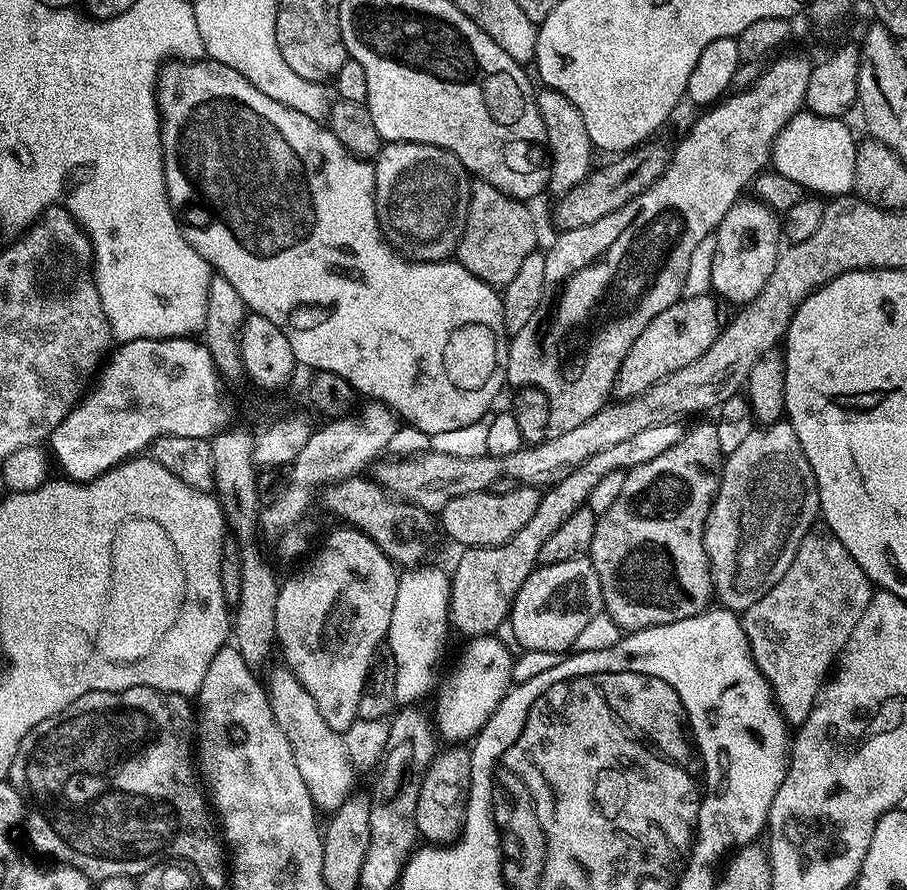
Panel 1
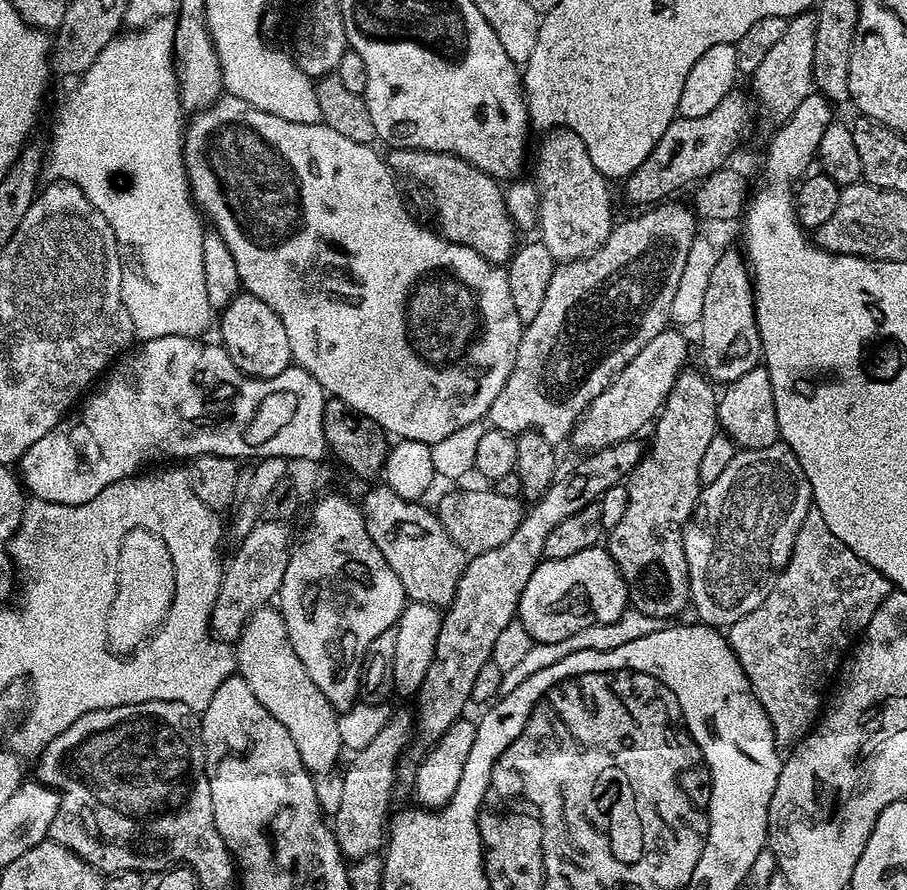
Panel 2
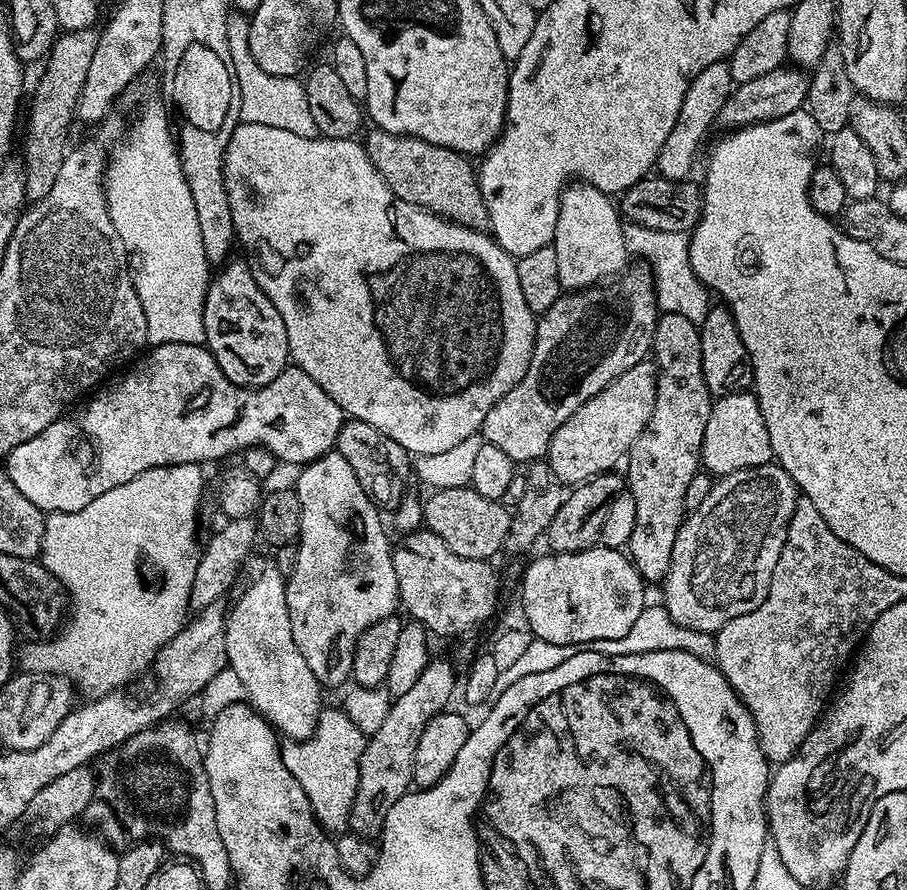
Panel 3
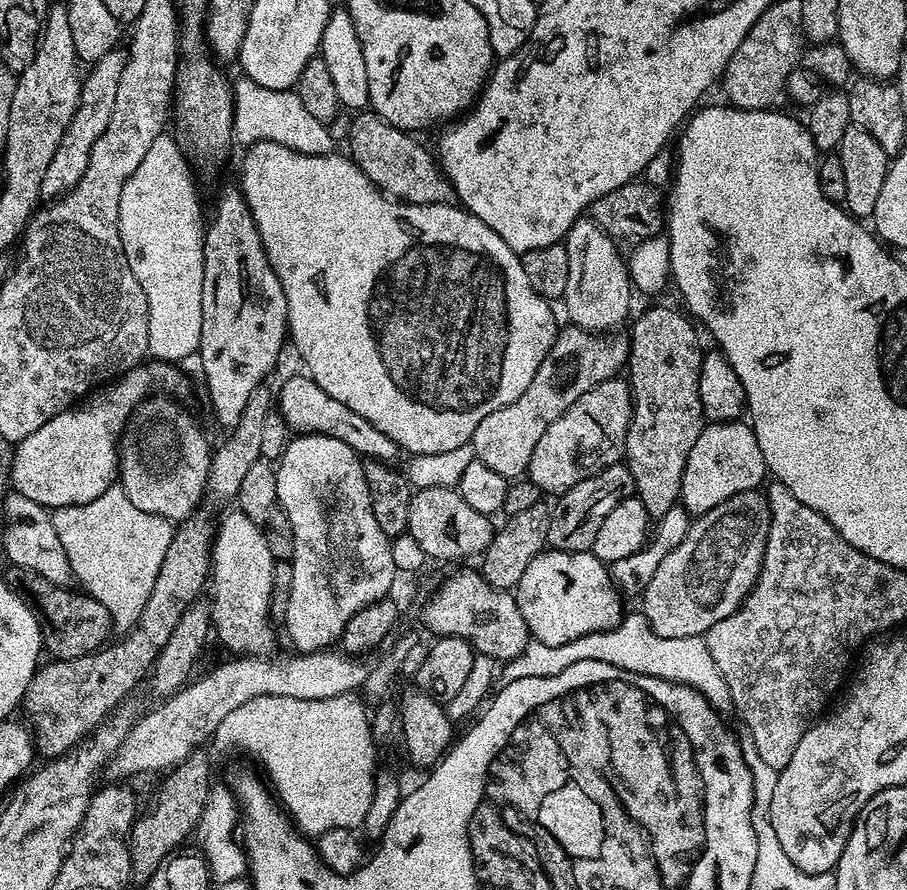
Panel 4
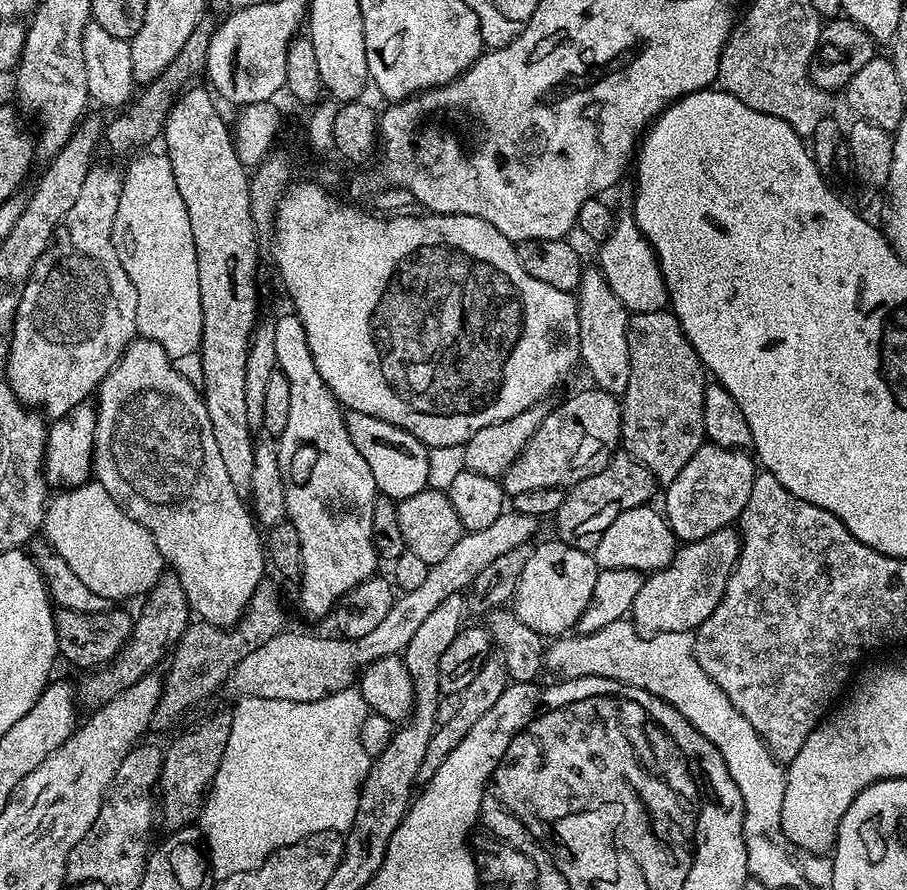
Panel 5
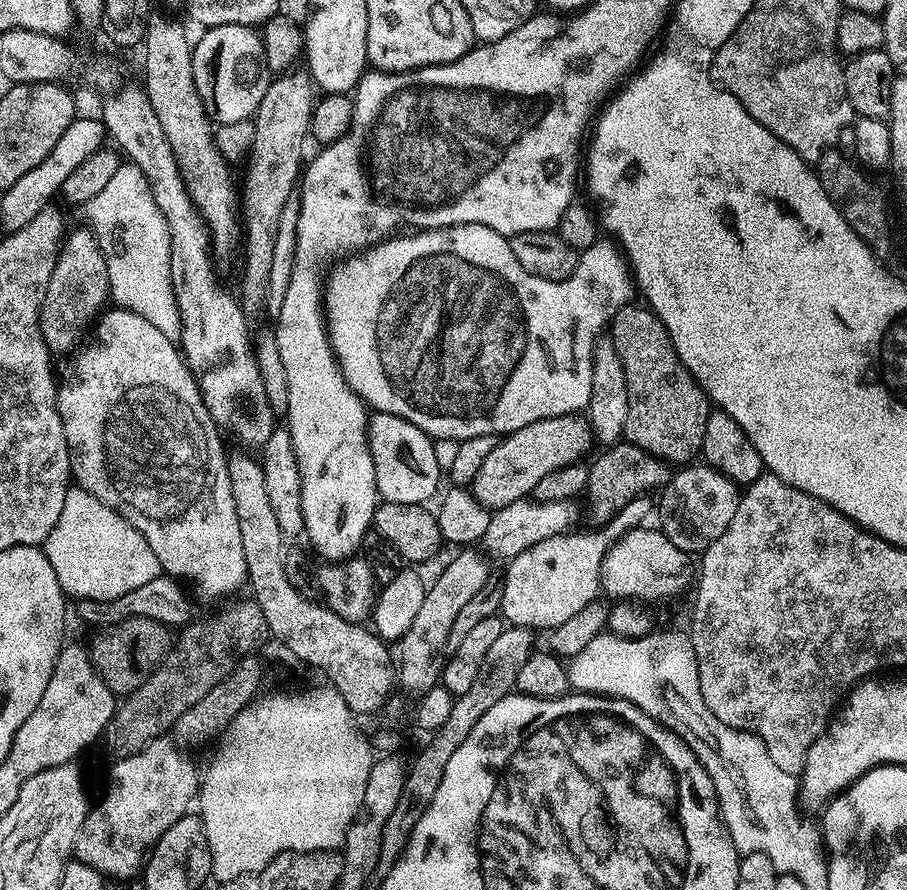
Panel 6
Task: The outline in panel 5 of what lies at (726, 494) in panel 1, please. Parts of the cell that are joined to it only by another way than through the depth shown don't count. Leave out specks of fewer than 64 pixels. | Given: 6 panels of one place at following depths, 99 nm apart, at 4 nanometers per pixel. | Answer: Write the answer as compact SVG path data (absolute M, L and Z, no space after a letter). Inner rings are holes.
M735 527L718 529L708 537L677 547L676 556L665 568L651 573L634 598L630 611L630 619L637 629L644 634L657 632L692 632L700 627L718 606L722 594L726 590L726 582L730 578L736 559L740 556L740 533Z

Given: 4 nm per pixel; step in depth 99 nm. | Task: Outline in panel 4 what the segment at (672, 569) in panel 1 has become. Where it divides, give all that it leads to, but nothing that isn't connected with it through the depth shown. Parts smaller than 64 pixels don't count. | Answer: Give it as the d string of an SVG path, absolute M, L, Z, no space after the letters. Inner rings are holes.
M648 308L631 321L626 379L634 393L634 411L624 456L630 474L634 474L635 495L652 518L664 516L681 499L680 487L690 450L706 425L698 394L705 349L700 348L697 325L681 309L680 312L676 308Z

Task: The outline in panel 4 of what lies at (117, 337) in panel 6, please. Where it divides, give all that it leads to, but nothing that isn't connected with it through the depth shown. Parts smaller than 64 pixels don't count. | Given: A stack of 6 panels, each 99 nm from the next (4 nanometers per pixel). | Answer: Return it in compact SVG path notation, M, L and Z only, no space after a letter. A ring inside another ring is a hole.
M153 394L143 400L136 411L132 413L131 423L125 427L119 441L118 441L118 484L124 489L126 498L130 498L130 502L134 502L134 506L138 506L138 510L142 510L146 514L154 514L160 516L164 520L179 522L188 519L193 512L197 511L200 499L205 499L206 489L208 486L208 475L210 474L210 462L212 461L212 452L210 451L210 444L208 448L208 440L204 437L204 432L198 425L192 421L192 416L180 404L175 404L175 399L169 398L164 394ZM239 510L219 517L210 557L210 611L215 639L217 636L232 651L229 653L263 656L273 651L276 636L269 615L273 563L261 525L250 522Z

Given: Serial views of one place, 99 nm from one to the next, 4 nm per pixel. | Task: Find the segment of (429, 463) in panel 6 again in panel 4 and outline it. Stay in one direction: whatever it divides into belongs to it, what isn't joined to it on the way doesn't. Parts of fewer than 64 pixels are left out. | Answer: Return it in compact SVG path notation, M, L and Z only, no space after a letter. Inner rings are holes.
M307 375L292 376L281 386L280 392L278 388L278 413L293 433L333 436L338 438L338 442L346 442L346 446L369 461L392 462L398 455L396 443L386 438L378 426L366 422L362 414L354 414L350 406L342 406L342 402L330 398L326 390L319 388Z

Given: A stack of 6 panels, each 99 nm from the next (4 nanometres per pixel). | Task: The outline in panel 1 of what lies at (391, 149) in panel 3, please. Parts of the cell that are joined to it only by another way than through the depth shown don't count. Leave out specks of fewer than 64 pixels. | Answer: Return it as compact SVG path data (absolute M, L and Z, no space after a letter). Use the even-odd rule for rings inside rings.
M483 182L471 185L468 193L468 213L464 219L464 229L456 243L455 259L470 274L482 282L500 290L514 279L514 274L522 266L526 254L537 251L536 220L529 205L514 196L502 194L494 186Z

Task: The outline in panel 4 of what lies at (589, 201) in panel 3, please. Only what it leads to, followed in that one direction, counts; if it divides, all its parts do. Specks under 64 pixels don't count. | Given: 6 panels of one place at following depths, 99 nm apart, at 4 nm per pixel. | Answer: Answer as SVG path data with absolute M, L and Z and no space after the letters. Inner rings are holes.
M581 218L572 224L572 229L562 241L570 258L570 271L566 277L566 290L562 305L568 311L573 325L587 332L608 334L624 319L629 319L634 289L628 274L625 257L616 249L617 241L607 235L591 218Z

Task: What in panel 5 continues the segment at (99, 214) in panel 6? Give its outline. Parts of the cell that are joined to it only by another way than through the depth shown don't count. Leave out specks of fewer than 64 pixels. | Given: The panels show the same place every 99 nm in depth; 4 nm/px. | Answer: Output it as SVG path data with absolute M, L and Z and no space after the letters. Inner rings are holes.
M137 155L128 172L123 177L124 185L118 202L118 212L114 214L112 241L122 258L122 266L138 294L138 314L136 331L145 340L158 342L162 350L173 361L180 362L183 356L197 351L202 338L202 302L198 290L198 262L194 250L194 234L190 234L190 214L182 194L178 194L178 182L174 182L174 170L167 155Z

